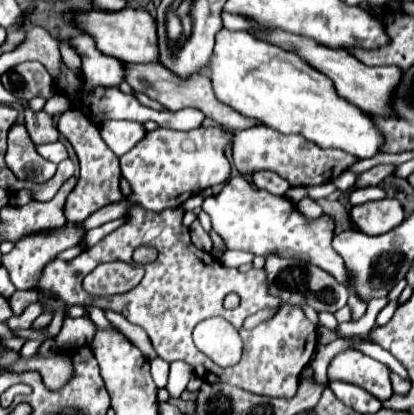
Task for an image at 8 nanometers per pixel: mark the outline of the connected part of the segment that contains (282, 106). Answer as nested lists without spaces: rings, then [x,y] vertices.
[[[222,29],[216,35],[210,79],[222,103],[280,133],[302,135],[322,149],[342,149],[358,159],[370,159],[382,153],[386,143],[374,119],[356,105],[350,105],[350,101],[342,101],[342,97],[334,93],[334,85],[330,85],[328,77],[310,69],[310,65],[294,57],[294,53],[266,45],[250,33]]]

